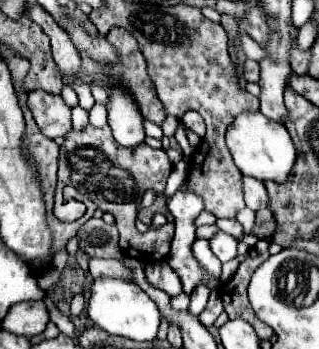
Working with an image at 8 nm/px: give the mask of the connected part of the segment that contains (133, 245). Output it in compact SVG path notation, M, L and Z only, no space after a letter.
M105 124L103 128L87 126L83 132L69 132L67 140L63 144L63 154L71 156L59 156L59 182L63 186L71 184L81 194L87 194L97 208L103 212L109 212L117 218L119 228L119 244L127 258L141 260L143 264L161 260L169 254L169 244L173 240L173 224L167 224L167 232L149 232L141 234L135 228L135 210L143 200L143 194L147 190L163 192L167 176L173 168L169 164L169 156L165 150L153 150L147 144L141 144L137 148L125 148L117 144L111 136L111 128Z

